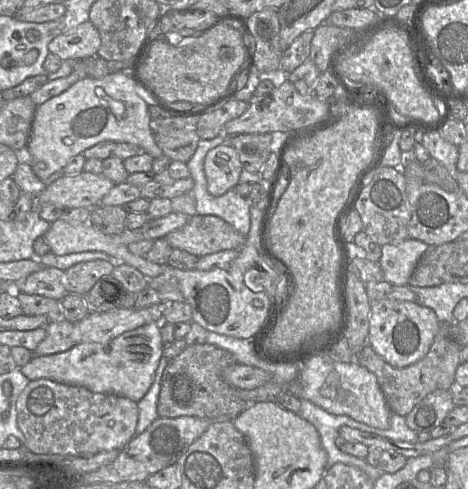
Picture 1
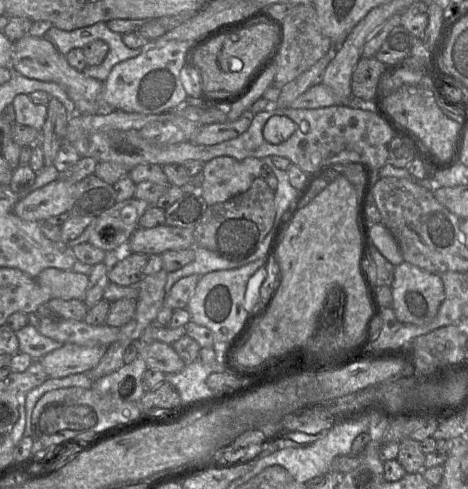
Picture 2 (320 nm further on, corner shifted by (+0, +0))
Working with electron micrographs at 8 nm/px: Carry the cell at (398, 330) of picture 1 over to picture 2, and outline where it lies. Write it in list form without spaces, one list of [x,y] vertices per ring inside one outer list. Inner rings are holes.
[[[405,261],[395,266],[391,290],[392,310],[397,320],[404,324],[425,325],[429,323],[436,316],[445,299],[444,285],[439,274],[428,272]]]

